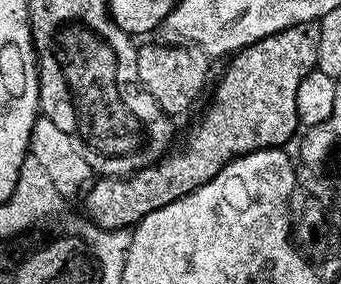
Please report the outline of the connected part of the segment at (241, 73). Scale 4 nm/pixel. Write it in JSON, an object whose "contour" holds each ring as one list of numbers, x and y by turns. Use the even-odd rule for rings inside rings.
{"contour":[[309,21,308,23,300,23,299,25,293,25,288,27,284,31,279,33,273,33,268,35,264,39,257,41,255,45,249,45,247,49,243,49,229,58,230,66,222,73,222,78,218,81,218,86,214,89,214,94,210,97,210,106,202,113,202,118,194,125,194,130,186,137,186,142,179,147,178,150,175,148,173,151,167,152,166,156,161,161,157,161,154,165,144,167,139,173,131,173,129,177,100,177,97,178,85,192,84,207,87,217,93,224,97,225,102,229,123,229,129,228,142,220,144,215,151,214,152,211,160,211,160,207,168,207,168,203,172,203,176,199,180,199,184,195,188,195,192,191,196,191,196,187,200,187,204,183,208,183,214,178,221,169,224,168,228,162,233,161,235,157,243,157,246,153,255,153,261,149,277,149,285,146,286,140,293,135,297,129,300,129,300,122,298,120,297,109,296,109,296,91,300,85,300,81,304,79,306,75,316,69,318,63,318,52,320,51,320,39,322,38,322,26,319,22]]}

